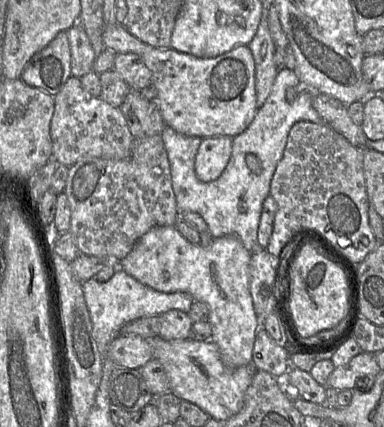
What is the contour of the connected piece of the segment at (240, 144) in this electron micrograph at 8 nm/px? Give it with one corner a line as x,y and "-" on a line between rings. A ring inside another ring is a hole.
288,68
279,70
268,98
257,109
253,121
232,139
232,153
226,168
216,180
207,183
197,178
194,168
202,138
180,134
165,125
161,136
168,155
178,212
201,215
213,238
233,235
249,252
259,249
257,235
263,201
270,195
271,179
283,156
291,127
299,121
325,123
312,106
315,94
300,84
294,71
-
289,87
297,91
296,99
290,103
285,97

